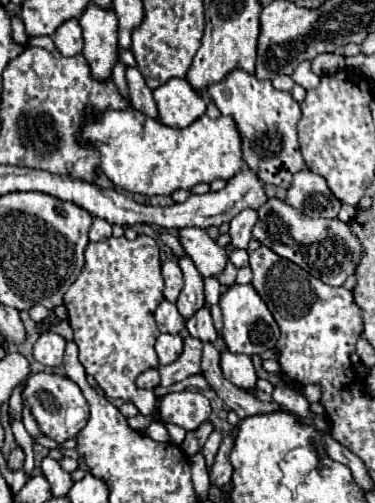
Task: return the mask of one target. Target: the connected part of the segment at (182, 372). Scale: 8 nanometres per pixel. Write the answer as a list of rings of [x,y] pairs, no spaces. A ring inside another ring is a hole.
[[[185,333],[185,347],[183,347],[183,353],[177,357],[177,361],[165,367],[159,367],[159,373],[163,375],[161,385],[169,387],[191,375],[201,373],[201,353],[203,353],[203,343]]]

